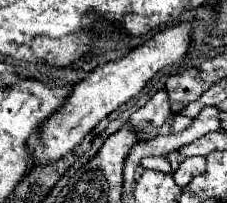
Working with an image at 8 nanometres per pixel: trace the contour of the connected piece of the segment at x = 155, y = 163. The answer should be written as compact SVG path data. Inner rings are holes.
M146 157L146 159L142 159L142 167L154 169L154 171L160 171L160 173L166 173L166 175L172 173L172 167L164 157Z

